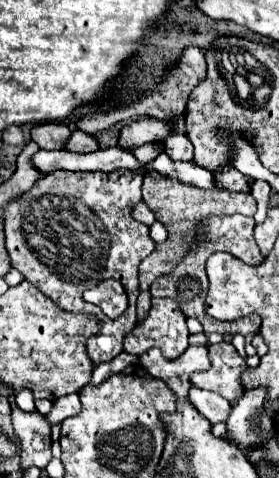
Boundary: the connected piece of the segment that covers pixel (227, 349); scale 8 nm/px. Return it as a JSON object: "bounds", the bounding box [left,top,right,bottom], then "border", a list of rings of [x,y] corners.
{"bounds":[190,342,246,402],"border":[[[218,342],[208,346],[210,368],[204,372],[194,372],[190,384],[202,390],[212,390],[222,394],[226,400],[236,402],[242,396],[244,388],[240,374],[246,370],[246,360],[234,350],[230,342]]]}

